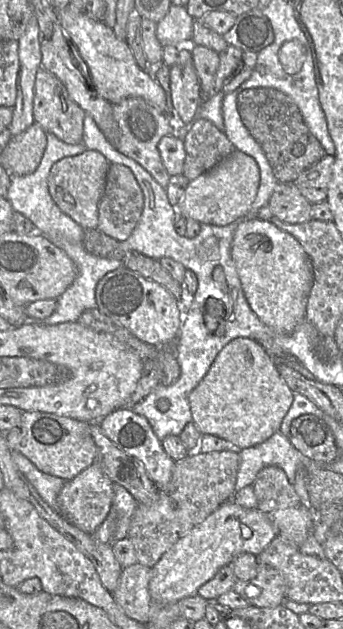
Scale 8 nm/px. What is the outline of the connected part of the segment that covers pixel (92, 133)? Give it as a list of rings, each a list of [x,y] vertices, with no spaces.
[[[86,115],[84,119],[82,143],[87,149],[101,153],[110,164],[121,164],[128,167],[139,183],[137,177],[138,171],[127,163],[127,159],[132,163],[133,160],[116,149],[116,147],[105,137],[90,115]]]

